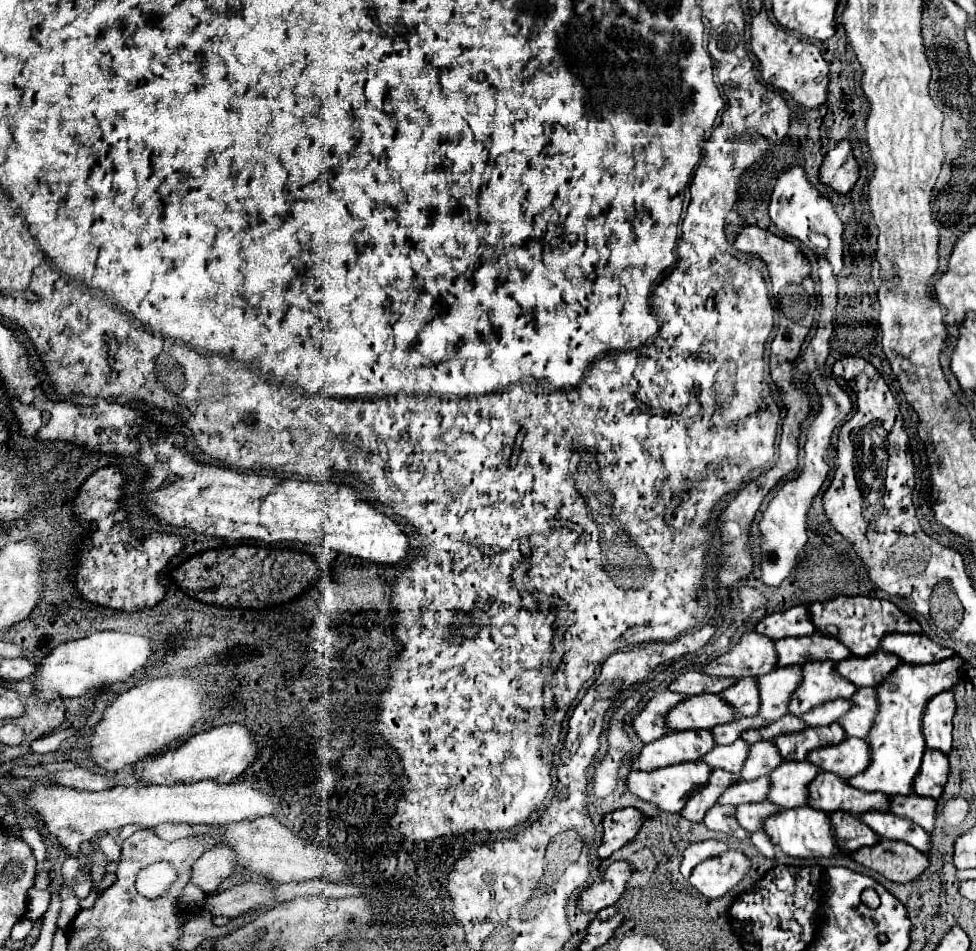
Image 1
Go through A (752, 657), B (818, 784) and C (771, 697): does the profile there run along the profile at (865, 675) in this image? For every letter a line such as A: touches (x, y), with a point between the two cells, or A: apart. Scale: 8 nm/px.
A: apart
B: apart
C: apart

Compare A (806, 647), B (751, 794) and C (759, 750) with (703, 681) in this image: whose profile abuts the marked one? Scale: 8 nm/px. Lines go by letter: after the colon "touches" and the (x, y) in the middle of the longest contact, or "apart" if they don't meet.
A: apart
B: apart
C: apart

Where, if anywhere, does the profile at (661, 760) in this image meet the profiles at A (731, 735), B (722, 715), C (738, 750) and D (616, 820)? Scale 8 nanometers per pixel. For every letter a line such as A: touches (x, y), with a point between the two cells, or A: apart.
A: touches (713, 737)
B: touches (689, 729)
C: touches (707, 752)
D: apart

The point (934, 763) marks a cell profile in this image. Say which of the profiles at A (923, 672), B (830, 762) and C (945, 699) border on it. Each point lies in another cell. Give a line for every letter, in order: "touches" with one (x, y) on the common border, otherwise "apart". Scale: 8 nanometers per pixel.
A: touches (917, 771)
B: apart
C: touches (937, 750)

